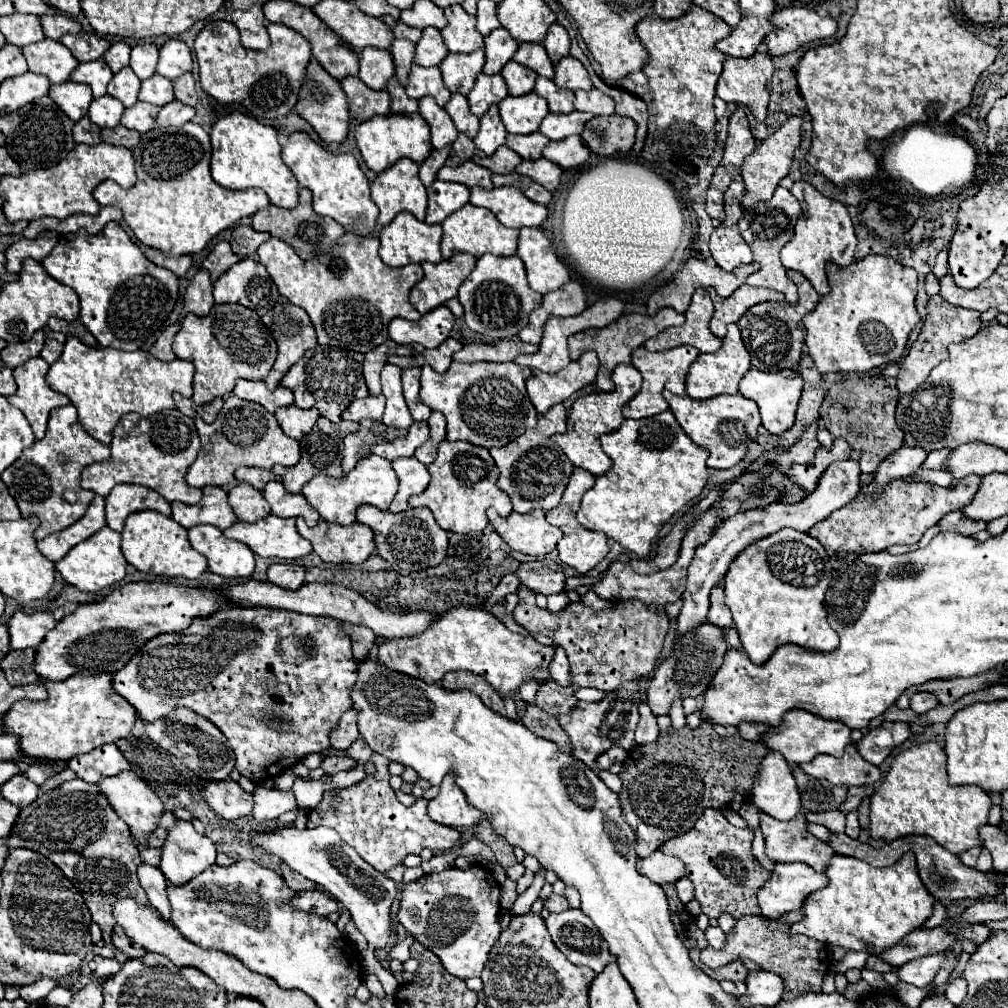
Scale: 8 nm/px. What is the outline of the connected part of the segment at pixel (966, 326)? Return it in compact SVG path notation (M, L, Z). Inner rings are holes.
M940 294L932 296L928 302L928 318L924 322L924 328L922 328L918 340L910 346L908 356L900 362L900 372L896 376L898 392L906 394L906 392L912 392L914 388L918 388L918 384L922 384L926 380L930 370L934 366L938 366L942 360L946 360L946 346L952 342L962 342L966 338L972 338L980 330L980 326L982 326L980 312L952 306L950 302L942 300Z

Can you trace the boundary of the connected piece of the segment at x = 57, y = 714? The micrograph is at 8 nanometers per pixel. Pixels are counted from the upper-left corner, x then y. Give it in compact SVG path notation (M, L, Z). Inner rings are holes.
M74 674L62 682L44 682L48 698L42 702L20 700L4 716L10 732L20 736L26 756L38 760L70 760L96 746L126 738L138 718L134 706L112 688L112 674Z

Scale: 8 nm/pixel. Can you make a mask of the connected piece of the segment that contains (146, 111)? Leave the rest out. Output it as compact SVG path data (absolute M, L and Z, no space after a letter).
M136 102L132 108L126 108L122 114L122 126L138 130L138 132L150 132L156 124L156 114L158 114L158 106L148 104L148 102Z

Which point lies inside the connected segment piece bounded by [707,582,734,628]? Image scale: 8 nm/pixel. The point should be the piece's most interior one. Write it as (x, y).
(718, 613)

